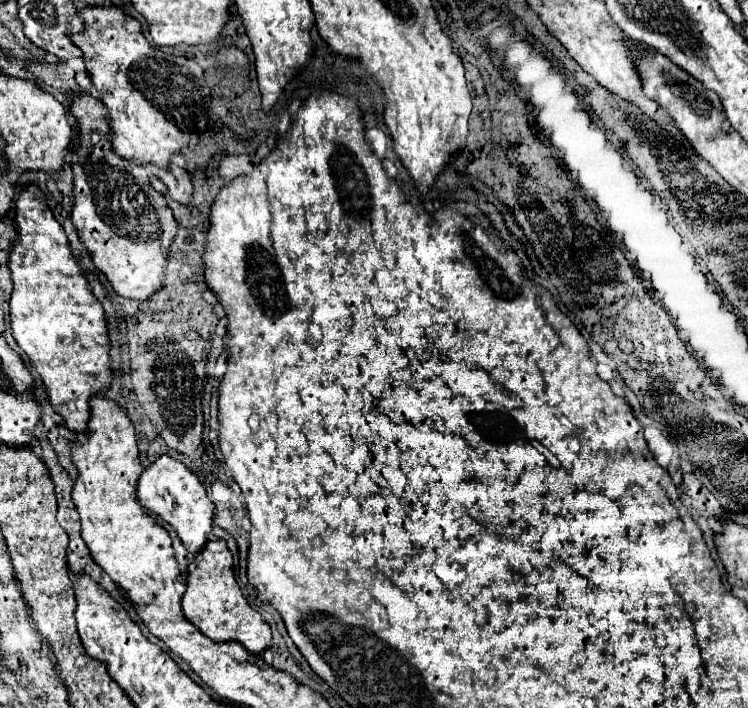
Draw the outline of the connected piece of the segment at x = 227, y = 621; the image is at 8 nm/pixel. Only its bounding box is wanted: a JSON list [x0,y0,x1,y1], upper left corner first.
[183,539,271,653]

